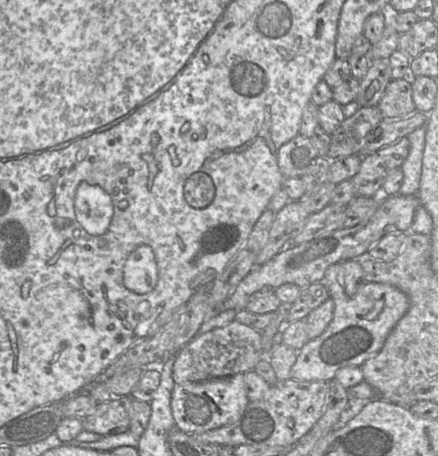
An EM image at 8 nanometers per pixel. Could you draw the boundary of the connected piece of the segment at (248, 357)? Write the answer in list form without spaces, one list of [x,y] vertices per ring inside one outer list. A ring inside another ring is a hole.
[[[234,320],[224,327],[196,335],[184,345],[176,355],[172,377],[179,385],[230,377],[238,373],[254,371],[256,364],[264,356],[261,331]]]

